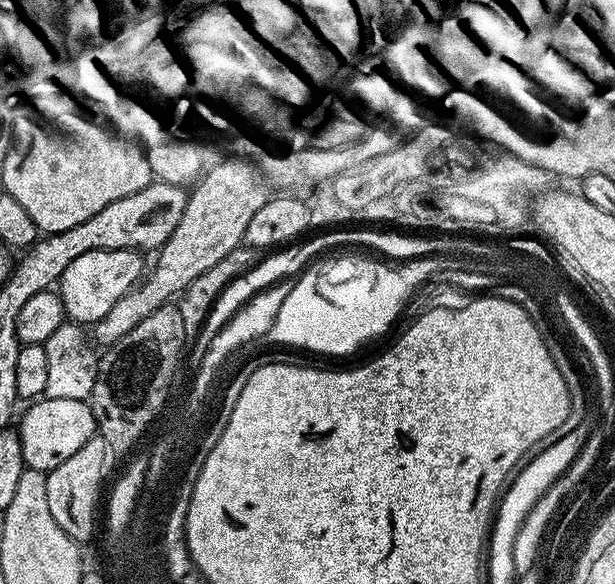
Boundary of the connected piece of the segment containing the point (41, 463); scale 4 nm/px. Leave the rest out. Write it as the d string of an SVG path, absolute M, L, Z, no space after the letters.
M43 397L33 401L32 406L20 418L18 433L22 444L22 456L29 470L49 471L58 468L65 460L70 460L82 444L97 437L98 427L91 405L87 401L50 399Z

